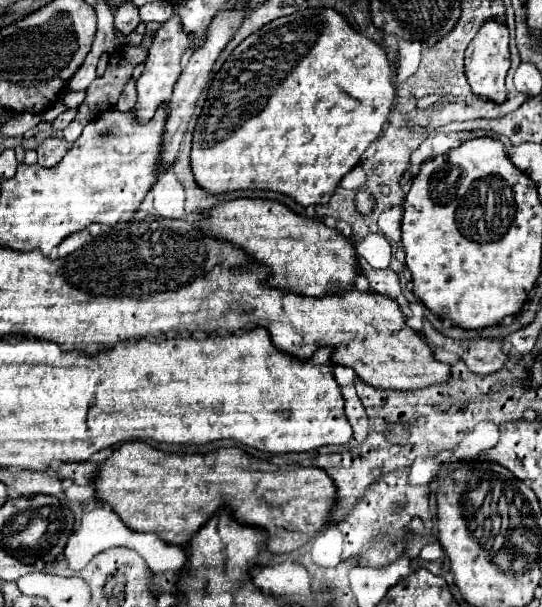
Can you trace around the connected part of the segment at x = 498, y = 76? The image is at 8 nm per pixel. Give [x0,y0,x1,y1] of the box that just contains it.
[465,19,511,103]

